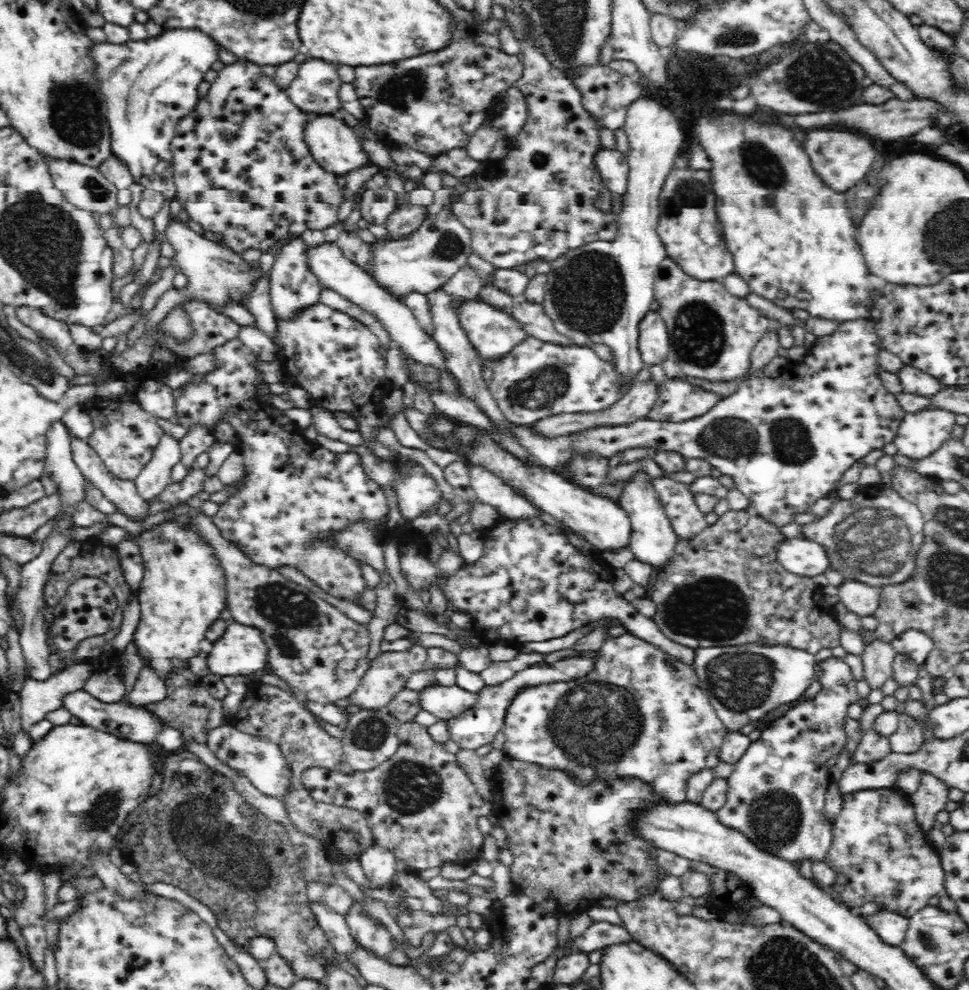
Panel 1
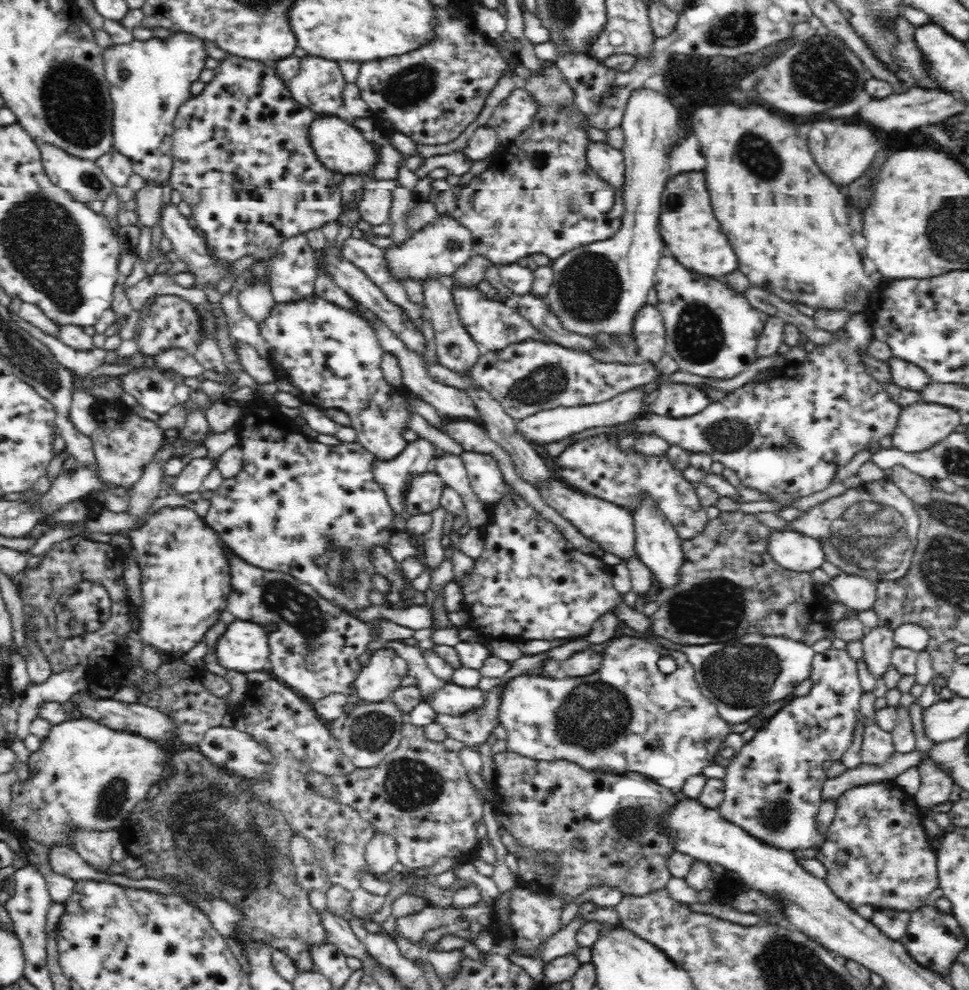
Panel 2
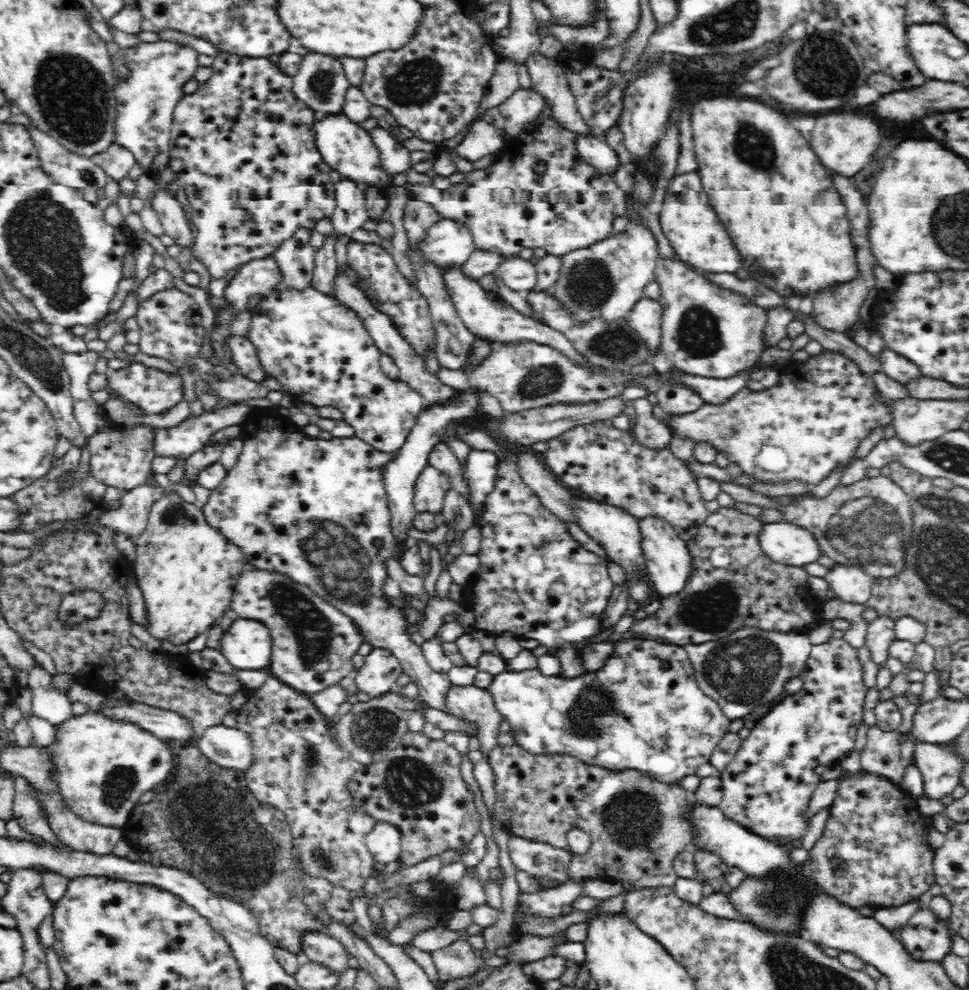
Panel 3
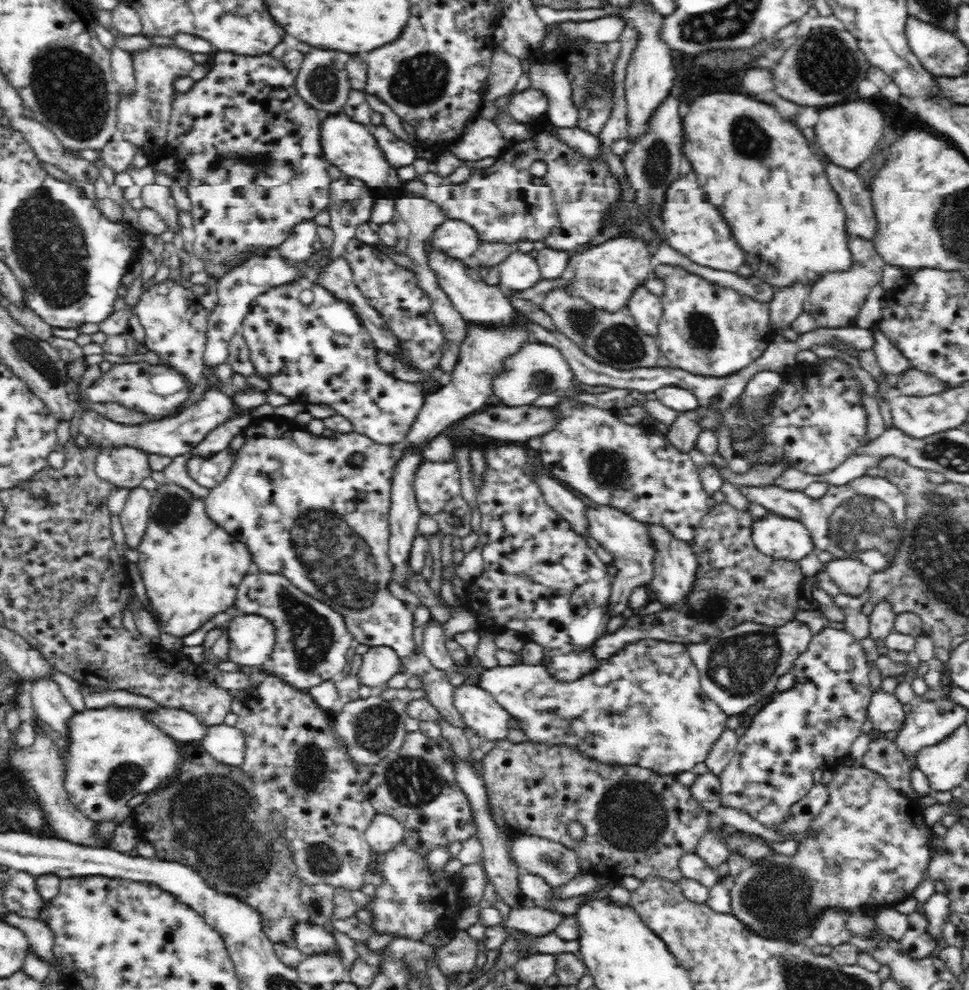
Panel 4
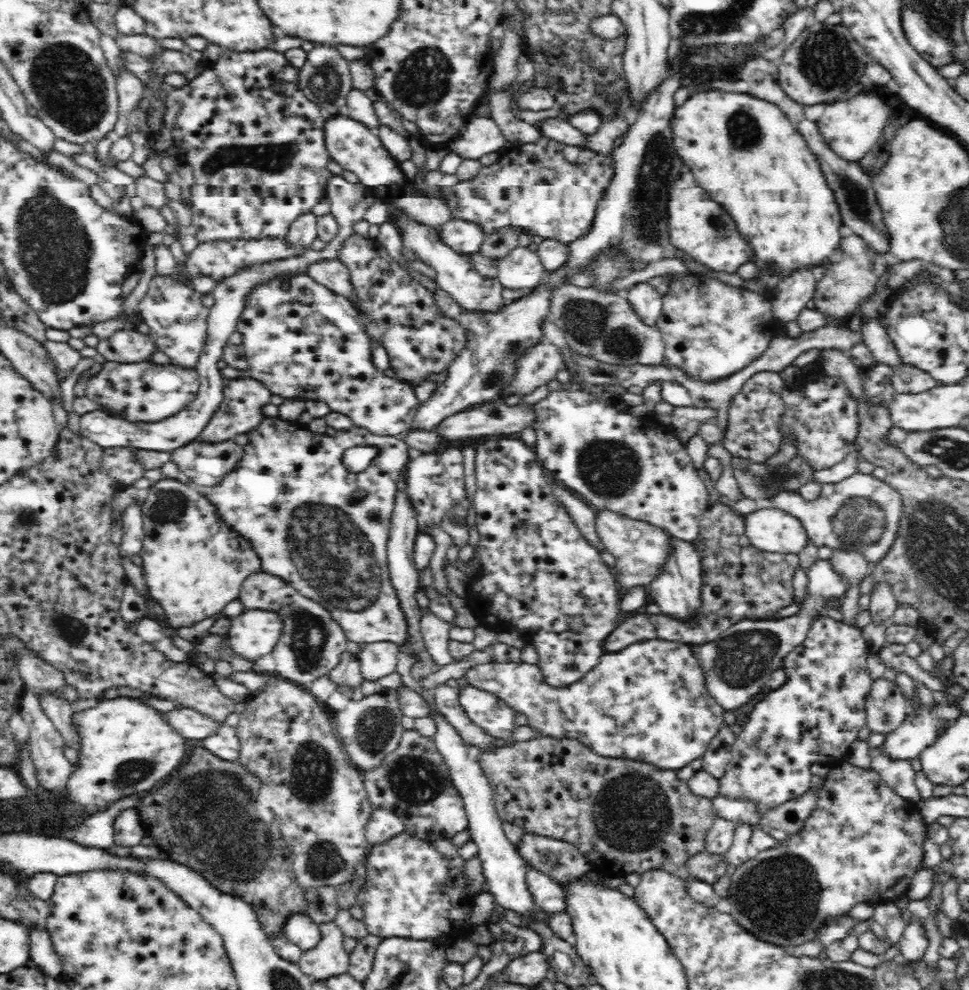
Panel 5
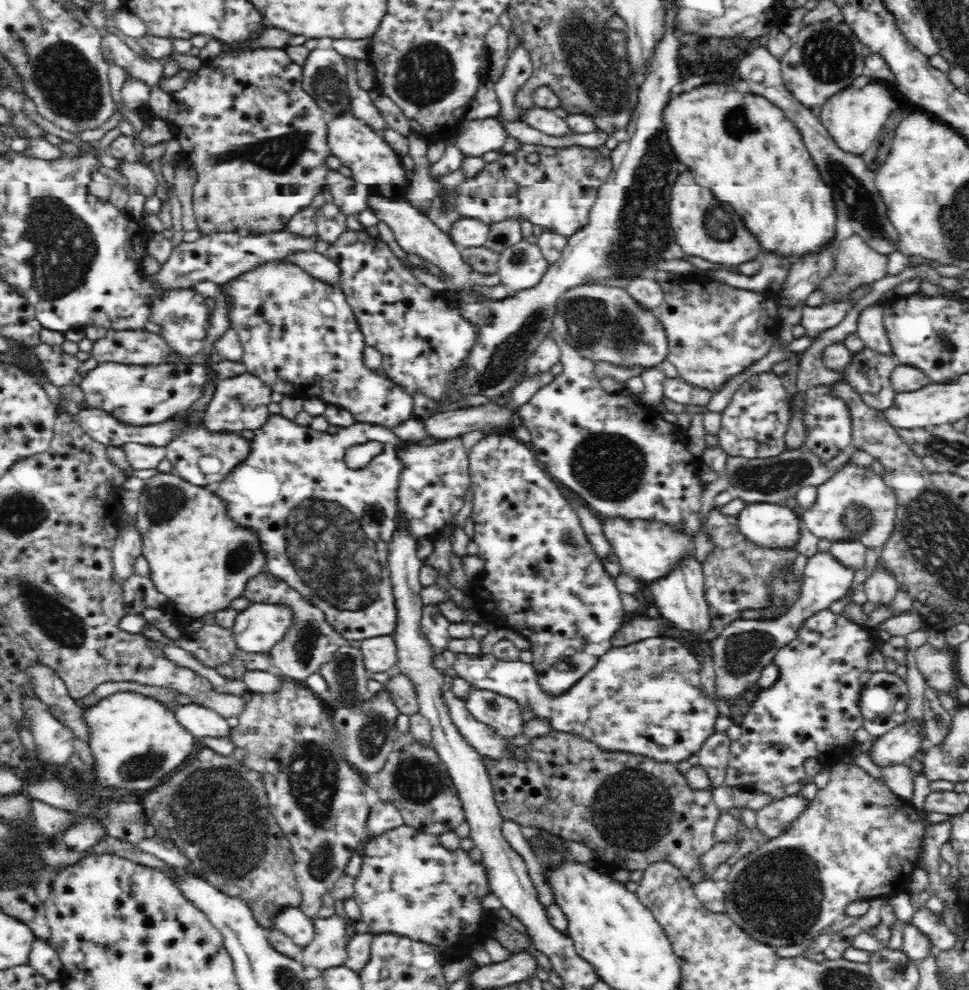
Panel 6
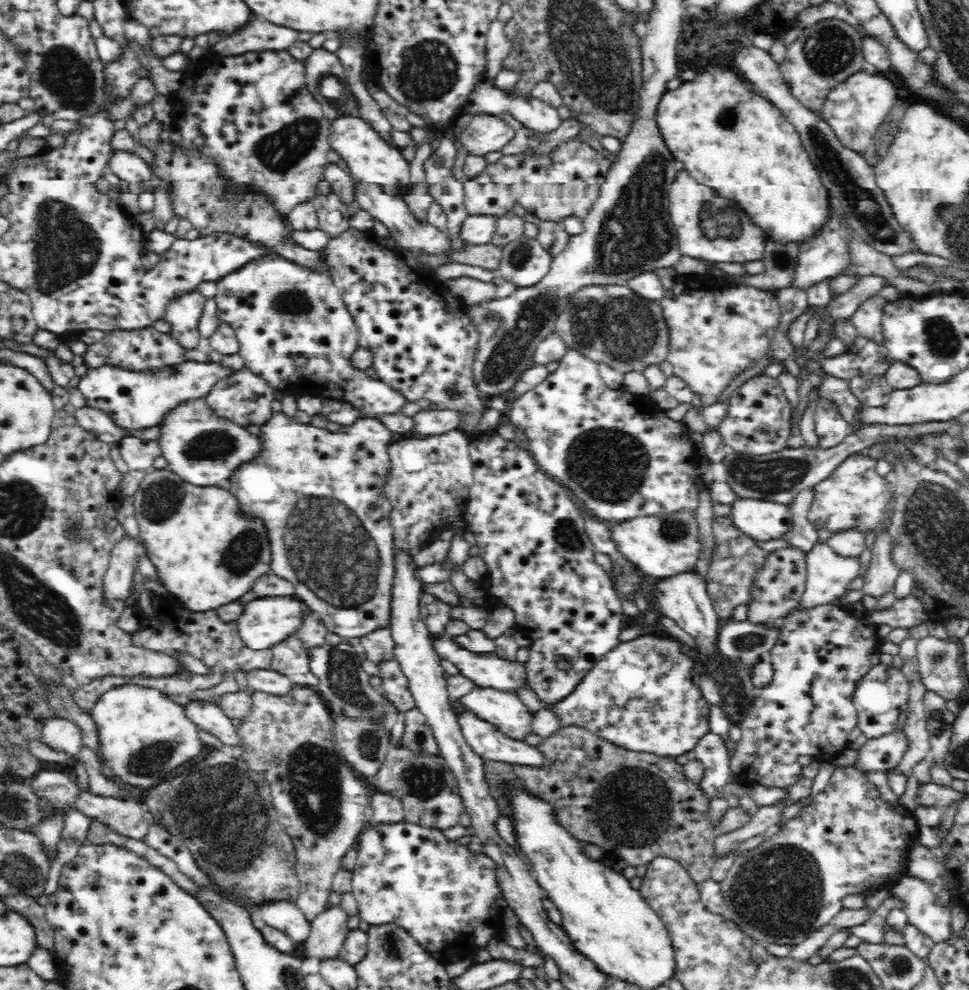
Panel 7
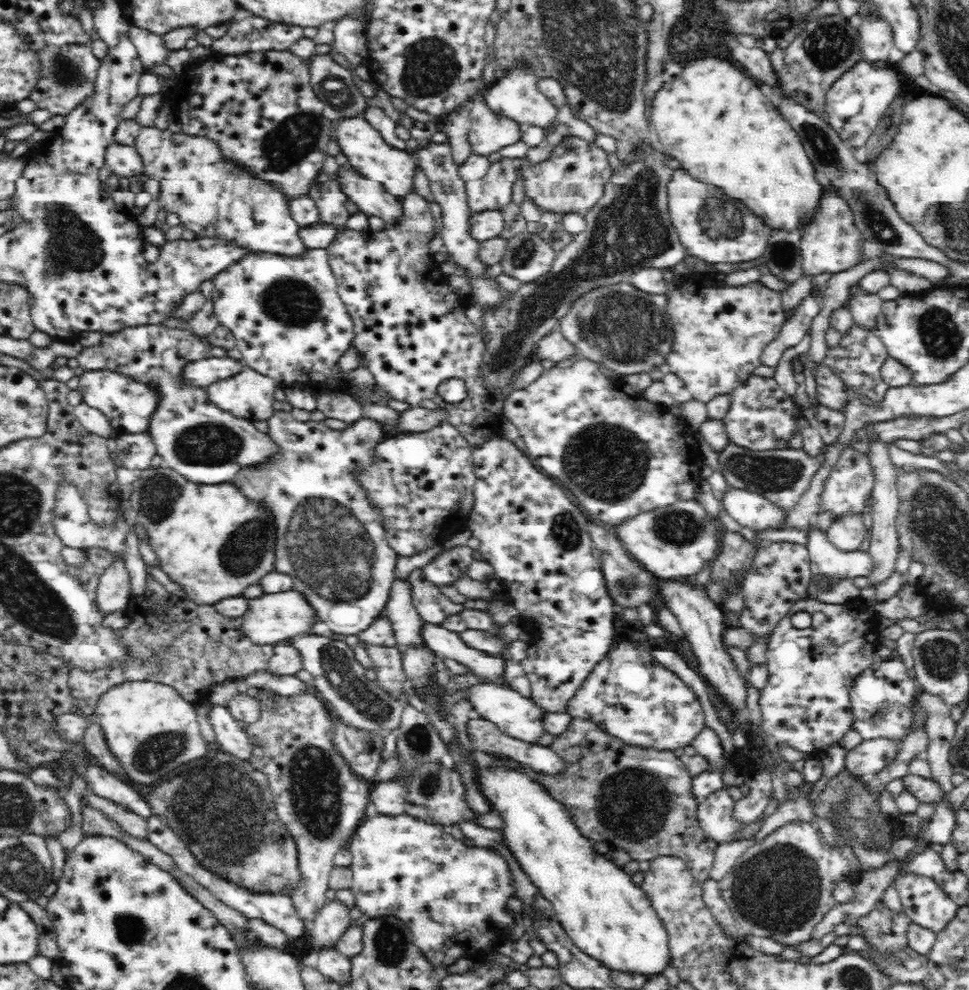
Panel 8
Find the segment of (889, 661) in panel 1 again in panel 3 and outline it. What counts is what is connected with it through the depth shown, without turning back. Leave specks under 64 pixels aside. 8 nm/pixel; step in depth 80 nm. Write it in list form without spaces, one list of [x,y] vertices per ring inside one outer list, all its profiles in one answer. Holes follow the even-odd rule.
[[[876,616],[867,626],[865,646],[870,650],[872,661],[879,665],[889,656],[889,644],[895,637],[895,620],[888,616]]]

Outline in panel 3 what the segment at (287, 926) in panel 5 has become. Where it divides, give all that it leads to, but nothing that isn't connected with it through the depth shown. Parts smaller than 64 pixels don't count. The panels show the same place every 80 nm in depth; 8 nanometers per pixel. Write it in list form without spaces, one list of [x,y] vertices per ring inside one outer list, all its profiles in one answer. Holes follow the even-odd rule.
[[[326,929],[318,931],[303,930],[300,950],[311,961],[320,961],[320,963],[330,965],[340,974],[349,968],[347,964],[349,955],[344,945],[336,937],[328,934]]]

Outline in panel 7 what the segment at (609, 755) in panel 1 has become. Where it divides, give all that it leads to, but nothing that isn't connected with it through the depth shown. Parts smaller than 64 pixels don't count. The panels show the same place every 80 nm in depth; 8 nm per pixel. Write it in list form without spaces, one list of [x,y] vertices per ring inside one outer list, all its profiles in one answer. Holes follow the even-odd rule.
[[[429,633],[431,646],[434,650],[446,660],[450,660],[459,670],[462,676],[470,678],[476,686],[481,688],[498,688],[499,690],[508,690],[517,692],[519,687],[528,684],[526,680],[526,671],[524,671],[523,663],[518,661],[509,661],[497,657],[492,653],[472,652],[466,649],[449,634]],[[650,634],[636,637],[620,644],[602,656],[576,691],[556,706],[545,706],[557,716],[560,726],[584,725],[626,749],[658,753],[660,756],[680,756],[693,750],[698,739],[710,731],[710,705],[703,698],[700,688],[693,682],[694,663],[681,651],[680,643],[670,638],[658,638]]]

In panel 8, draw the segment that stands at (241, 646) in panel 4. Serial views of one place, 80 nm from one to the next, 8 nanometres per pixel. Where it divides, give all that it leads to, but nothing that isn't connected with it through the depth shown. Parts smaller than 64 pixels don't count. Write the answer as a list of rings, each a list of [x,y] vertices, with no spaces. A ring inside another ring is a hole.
[[[286,589],[286,592],[264,594],[249,602],[249,608],[245,618],[246,635],[258,644],[284,642],[286,639],[310,633],[312,626],[317,623],[317,613],[308,602],[307,597],[298,589]]]

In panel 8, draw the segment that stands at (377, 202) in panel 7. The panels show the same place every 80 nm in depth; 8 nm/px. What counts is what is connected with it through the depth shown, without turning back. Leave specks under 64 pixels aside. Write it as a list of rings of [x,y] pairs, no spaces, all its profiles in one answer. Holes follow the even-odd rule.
[[[339,166],[334,179],[347,200],[358,205],[364,214],[380,216],[386,223],[393,223],[402,214],[402,201],[385,192],[381,183],[362,176],[358,169]]]

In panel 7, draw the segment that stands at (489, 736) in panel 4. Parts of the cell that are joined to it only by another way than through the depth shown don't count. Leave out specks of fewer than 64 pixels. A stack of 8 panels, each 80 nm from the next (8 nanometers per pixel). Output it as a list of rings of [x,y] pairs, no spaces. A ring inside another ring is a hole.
[[[475,686],[456,702],[462,704],[479,719],[496,725],[500,732],[510,738],[524,740],[534,734],[532,728],[534,712],[514,691]]]

